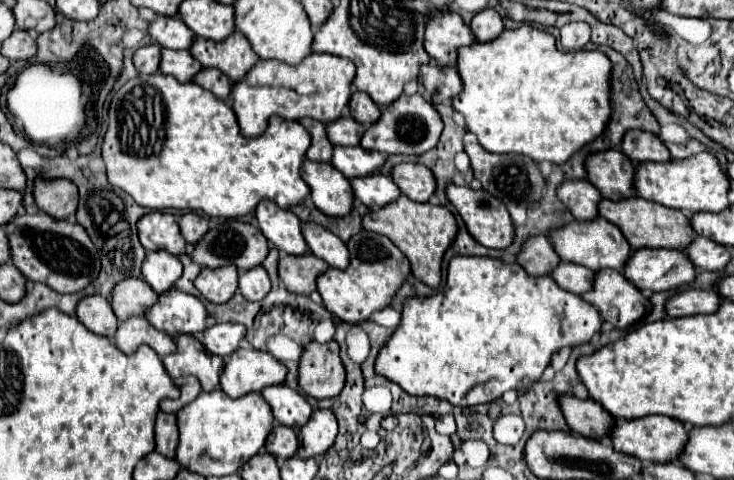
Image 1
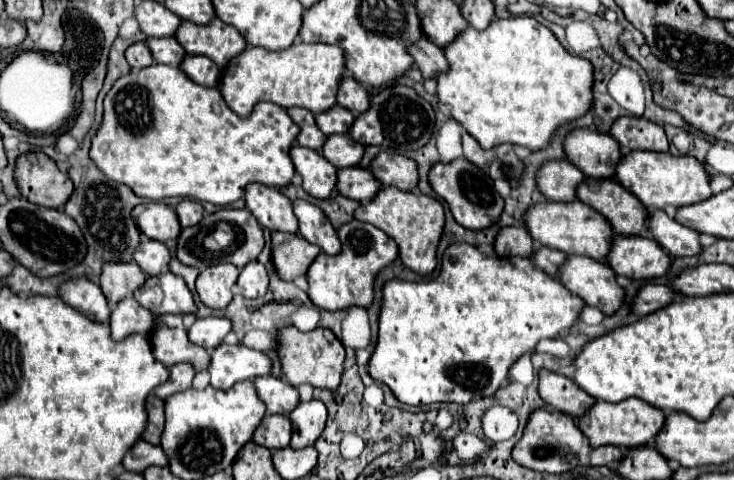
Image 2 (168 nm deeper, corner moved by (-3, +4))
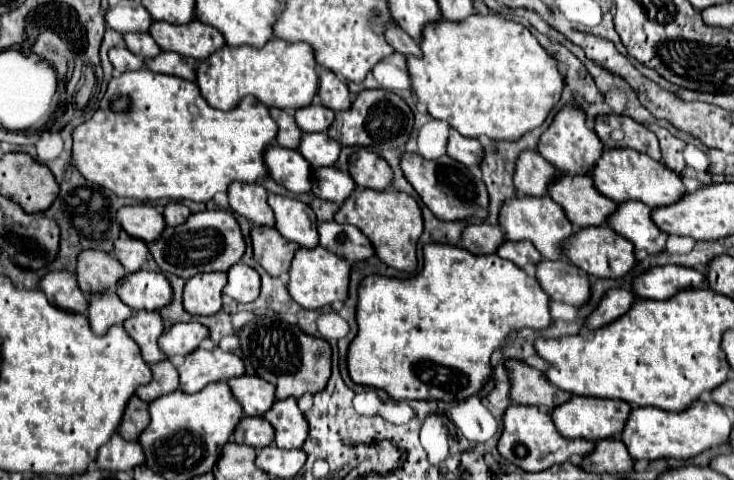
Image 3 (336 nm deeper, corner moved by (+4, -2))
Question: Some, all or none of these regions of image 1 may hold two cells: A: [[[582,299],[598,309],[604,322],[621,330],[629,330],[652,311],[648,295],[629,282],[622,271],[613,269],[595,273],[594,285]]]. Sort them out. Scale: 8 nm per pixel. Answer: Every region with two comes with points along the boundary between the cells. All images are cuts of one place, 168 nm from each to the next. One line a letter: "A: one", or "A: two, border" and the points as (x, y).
A: one

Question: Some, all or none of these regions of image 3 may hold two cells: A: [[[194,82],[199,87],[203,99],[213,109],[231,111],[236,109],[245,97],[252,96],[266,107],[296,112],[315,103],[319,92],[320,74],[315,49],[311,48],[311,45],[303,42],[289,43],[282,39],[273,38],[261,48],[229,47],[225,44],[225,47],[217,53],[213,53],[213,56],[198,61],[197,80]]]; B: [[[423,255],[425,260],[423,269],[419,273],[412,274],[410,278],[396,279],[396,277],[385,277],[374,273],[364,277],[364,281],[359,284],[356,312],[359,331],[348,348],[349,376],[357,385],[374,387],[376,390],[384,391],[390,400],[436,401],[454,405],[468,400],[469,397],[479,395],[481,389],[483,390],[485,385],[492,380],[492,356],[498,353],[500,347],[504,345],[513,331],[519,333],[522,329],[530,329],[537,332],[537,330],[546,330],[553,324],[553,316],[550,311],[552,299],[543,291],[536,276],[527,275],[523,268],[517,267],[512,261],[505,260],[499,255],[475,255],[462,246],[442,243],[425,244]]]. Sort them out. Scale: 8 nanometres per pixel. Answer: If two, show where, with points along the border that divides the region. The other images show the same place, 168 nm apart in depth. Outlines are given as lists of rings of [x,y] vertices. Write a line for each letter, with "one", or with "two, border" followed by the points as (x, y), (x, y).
A: one
B: one

